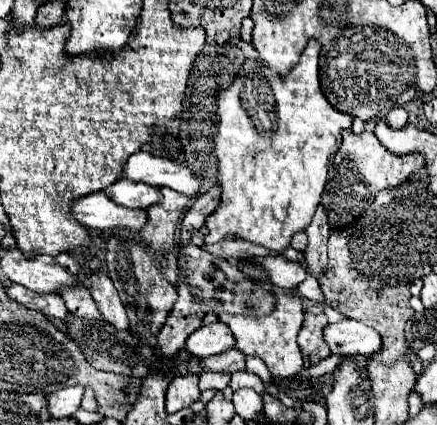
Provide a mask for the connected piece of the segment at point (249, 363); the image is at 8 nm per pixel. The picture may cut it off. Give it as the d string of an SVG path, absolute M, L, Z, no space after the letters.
M246 356L246 369L249 372L257 374L267 387L272 379L272 376L262 360L256 357Z

